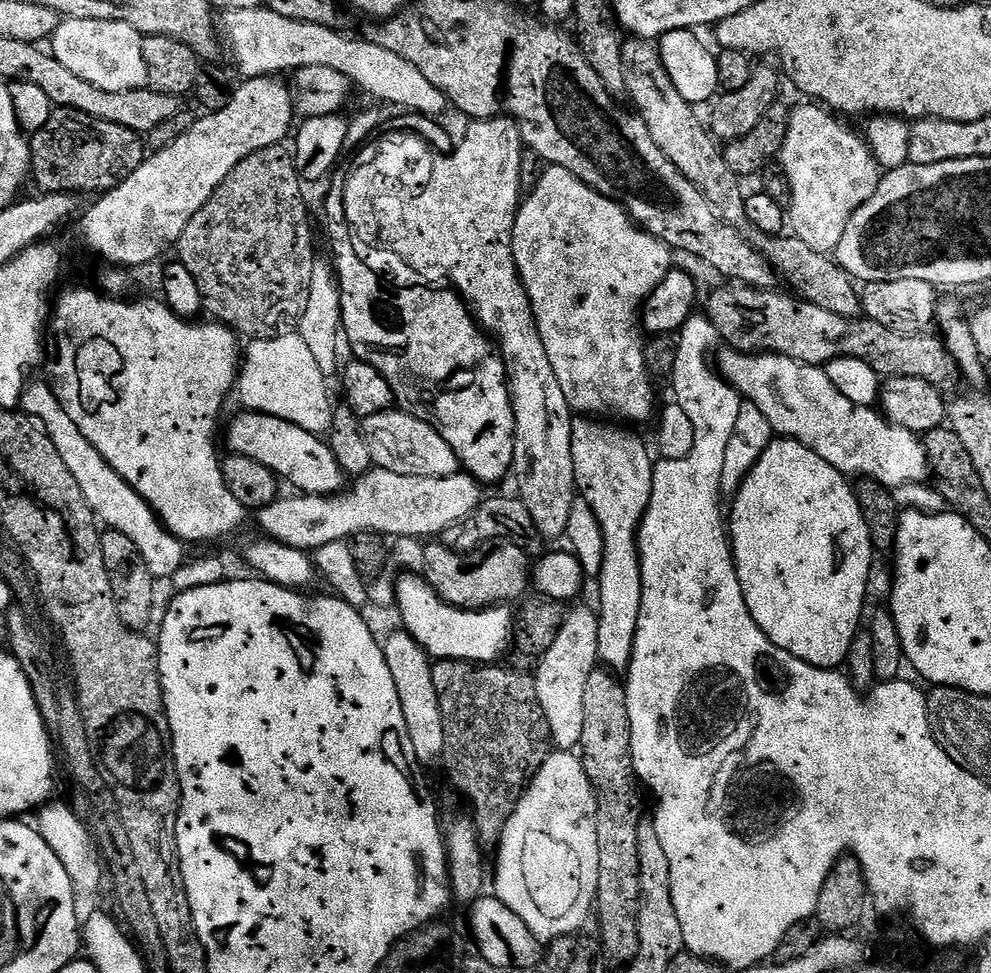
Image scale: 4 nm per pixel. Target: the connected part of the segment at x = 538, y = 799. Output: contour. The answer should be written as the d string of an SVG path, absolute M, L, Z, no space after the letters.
M554 750L546 758L546 762L538 770L538 774L524 790L524 797L518 802L514 814L506 822L498 841L500 853L496 856L496 892L495 899L501 900L542 942L547 942L559 936L570 936L579 933L579 928L591 917L596 903L596 891L598 890L598 872L600 870L600 851L598 850L598 826L596 825L596 792L592 789L590 778L586 778L586 770L583 768L582 759L572 750Z

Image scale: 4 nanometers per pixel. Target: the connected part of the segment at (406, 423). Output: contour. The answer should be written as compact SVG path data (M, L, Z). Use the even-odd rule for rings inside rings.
M393 410L363 417L360 432L366 438L373 465L382 470L418 478L450 478L461 471L460 460L450 450L450 442L438 434L436 427L405 412Z

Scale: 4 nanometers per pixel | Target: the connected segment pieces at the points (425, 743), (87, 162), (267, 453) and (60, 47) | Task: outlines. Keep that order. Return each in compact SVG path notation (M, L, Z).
M397 630L383 643L384 657L390 674L398 689L403 717L410 730L410 740L414 745L415 756L422 764L432 764L432 756L440 750L440 703L432 682L432 662L427 652L408 632Z
M55 107L52 111L49 121L46 125L42 126L42 130L36 131L31 135L29 139L31 146L31 173L30 178L33 185L36 184L40 189L41 193L66 193L66 194L81 194L80 192L96 192L95 194L103 194L108 192L110 189L114 189L129 177L135 170L138 170L138 166L141 165L144 159L146 159L146 144L143 137L132 130L127 130L124 126L117 126L113 123L102 122L100 119L90 118L89 115L82 114L80 111L74 111L73 108L57 108Z
M241 411L241 416L236 416L232 420L232 425L228 428L228 449L234 456L250 458L254 462L262 462L266 470L270 470L281 481L293 484L297 493L306 496L334 496L345 487L346 474L338 466L338 458L330 450L330 446L317 433L302 430L294 422L286 422L282 418L274 418L270 414L261 412Z
M61 19L56 32L50 37L50 51L58 58L58 62L62 62L62 66L66 66L66 70L70 70L70 74L78 74L78 78L90 82L90 86L98 86L98 90L125 92L148 87L146 58L142 58L142 37L134 30L134 26L121 20Z

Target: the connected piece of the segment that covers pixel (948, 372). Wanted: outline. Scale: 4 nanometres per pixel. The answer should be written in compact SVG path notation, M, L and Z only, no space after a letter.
M745 284L723 285L708 300L706 315L708 321L716 328L716 335L729 348L735 348L737 352L750 352L763 354L772 352L775 356L785 356L796 360L799 364L814 364L825 366L830 361L845 356L846 358L861 359L876 371L880 378L901 376L902 378L918 378L922 382L930 382L941 394L955 393L956 387L962 384L960 367L954 362L952 355L944 346L943 339L939 335L919 332L913 336L894 334L894 330L886 330L886 326L878 326L878 322L867 318L854 321L845 316L838 316L830 310L822 310L822 306L808 304L805 300L795 295L783 296L780 290L766 288L750 288Z

